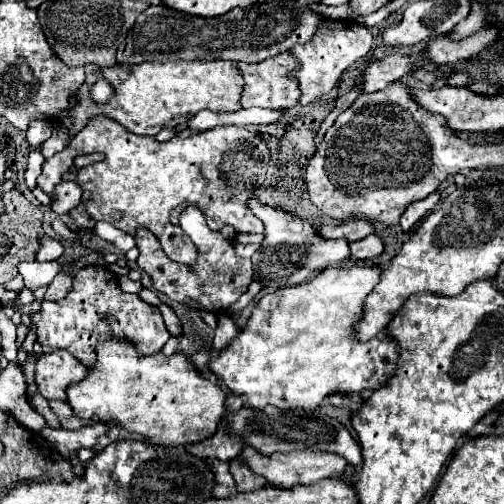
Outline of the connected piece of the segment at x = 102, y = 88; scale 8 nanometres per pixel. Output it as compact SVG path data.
M95 67L95 73L97 73L97 83L93 85L93 99L97 103L103 103L105 99L109 99L109 95L113 95L113 87L109 87L109 83L105 83L105 79L101 79L101 73L99 73L99 67Z

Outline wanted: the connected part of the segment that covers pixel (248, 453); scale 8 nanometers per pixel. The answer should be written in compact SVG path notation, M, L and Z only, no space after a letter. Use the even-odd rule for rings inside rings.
M245 447L241 451L241 461L257 475L263 475L273 487L295 487L295 485L311 485L331 475L341 475L347 467L347 461L333 453L321 451L293 451L293 453L271 453L263 455L253 447Z

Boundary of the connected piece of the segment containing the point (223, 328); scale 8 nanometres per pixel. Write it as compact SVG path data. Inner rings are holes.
M225 317L225 319L221 319L221 323L219 323L219 327L215 329L215 339L213 339L213 351L221 351L221 349L225 349L231 341L233 341L233 337L237 335L237 331L235 331L235 325L233 325L233 321L231 321L231 317Z

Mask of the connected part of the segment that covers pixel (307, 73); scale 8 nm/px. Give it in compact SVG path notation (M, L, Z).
M323 19L319 23L317 31L313 33L311 41L307 41L303 45L294 46L290 50L299 62L299 66L291 73L291 76L299 81L302 93L299 100L301 105L309 105L317 97L329 93L335 87L339 75L347 67L351 67L357 59L365 57L369 53L369 49L371 49L371 31L367 27L361 27L357 23L347 23L347 21Z

